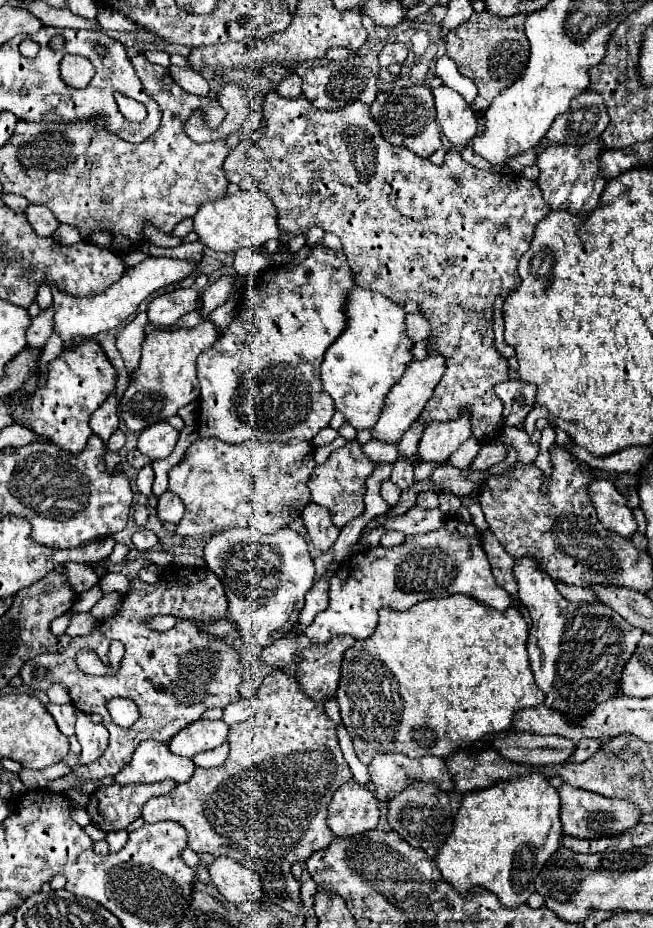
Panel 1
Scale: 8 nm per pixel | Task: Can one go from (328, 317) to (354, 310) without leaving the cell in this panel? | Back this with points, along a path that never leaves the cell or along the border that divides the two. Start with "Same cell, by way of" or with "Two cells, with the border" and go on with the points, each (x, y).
Two cells, with the border (320, 371), (327, 348), (335, 342), (338, 335), (341, 335), (341, 332), (345, 329), (344, 305), (351, 288), (356, 285)

